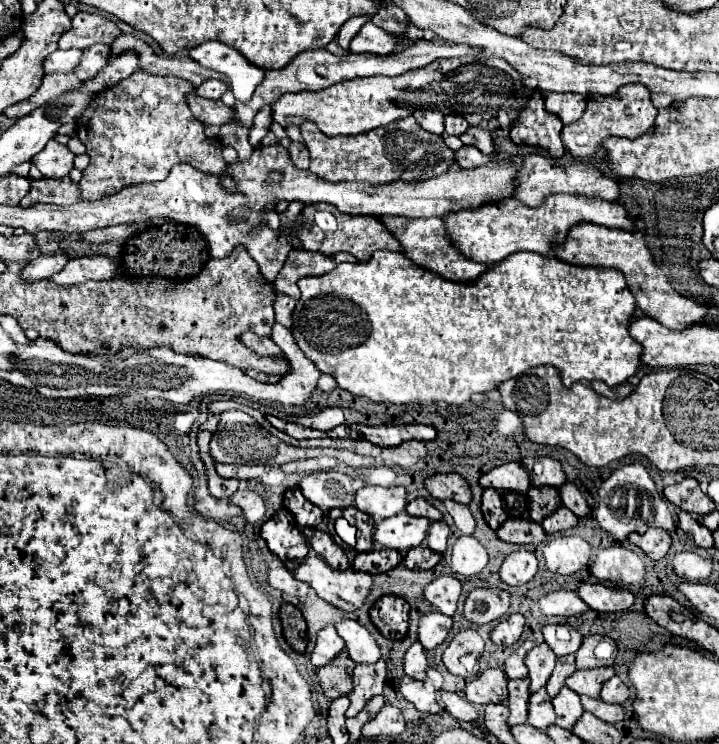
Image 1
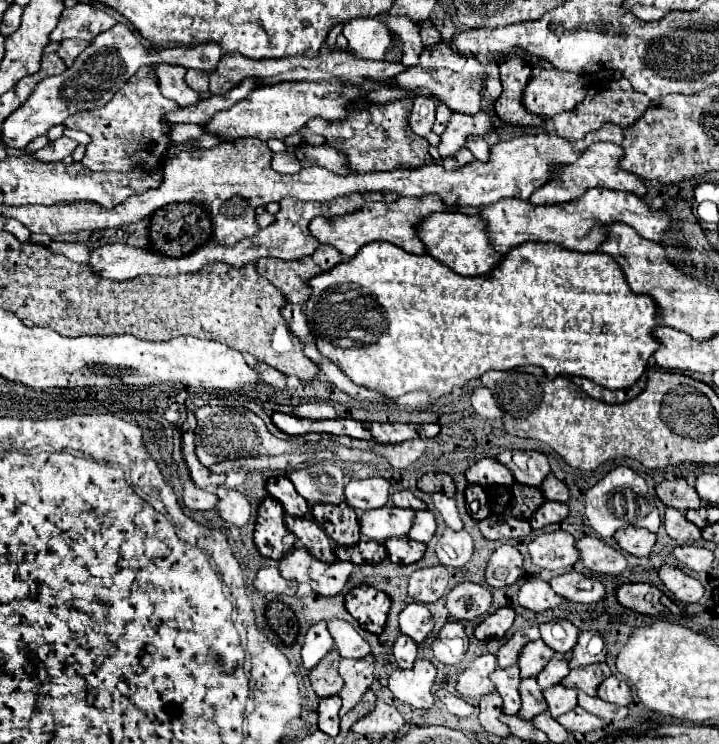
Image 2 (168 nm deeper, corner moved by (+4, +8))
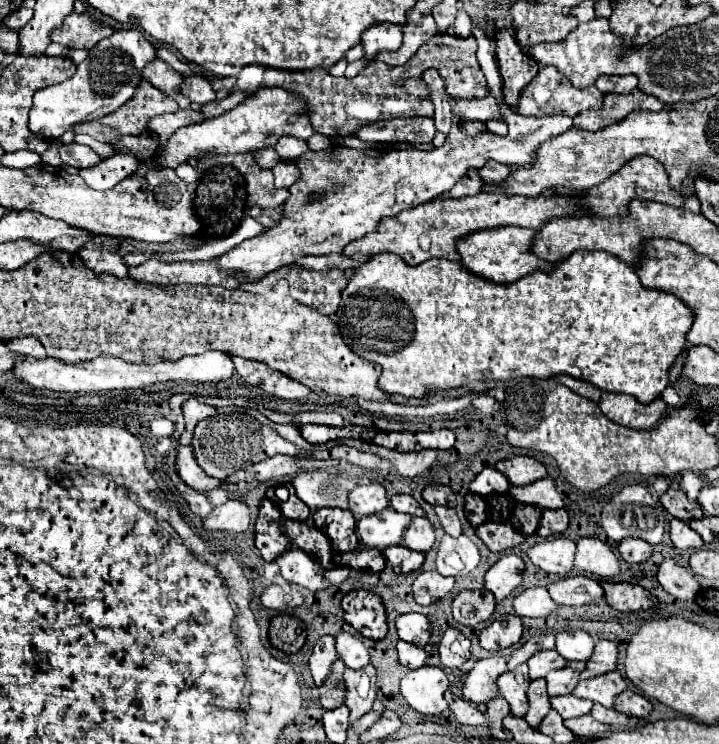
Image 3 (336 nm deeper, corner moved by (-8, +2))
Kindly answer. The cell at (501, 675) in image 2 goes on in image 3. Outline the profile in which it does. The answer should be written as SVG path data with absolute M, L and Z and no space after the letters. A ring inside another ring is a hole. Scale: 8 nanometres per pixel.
M518 666L516 670L508 670L498 678L498 688L500 696L510 704L510 714L512 716L524 716L528 710L528 700L526 700L526 688L530 684L528 676L528 666Z

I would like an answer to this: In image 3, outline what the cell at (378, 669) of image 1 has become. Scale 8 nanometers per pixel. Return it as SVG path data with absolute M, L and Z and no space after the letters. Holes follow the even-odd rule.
M346 670L344 672L344 684L346 684L346 700L344 704L350 710L350 722L358 720L366 712L372 710L372 702L376 698L372 678L364 678L364 670Z

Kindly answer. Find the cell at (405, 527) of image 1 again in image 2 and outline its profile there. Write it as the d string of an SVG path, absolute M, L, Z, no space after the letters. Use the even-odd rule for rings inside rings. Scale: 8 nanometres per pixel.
M386 504L384 508L368 510L360 516L360 530L370 540L386 542L394 536L408 536L414 520L414 510L410 508L396 508Z

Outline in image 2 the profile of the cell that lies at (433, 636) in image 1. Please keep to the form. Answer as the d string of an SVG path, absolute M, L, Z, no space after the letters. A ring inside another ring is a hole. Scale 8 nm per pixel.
M412 602L402 610L400 630L402 630L402 634L408 634L418 644L426 640L426 636L432 632L432 628L434 628L434 618L432 618L430 610L426 608L426 604Z

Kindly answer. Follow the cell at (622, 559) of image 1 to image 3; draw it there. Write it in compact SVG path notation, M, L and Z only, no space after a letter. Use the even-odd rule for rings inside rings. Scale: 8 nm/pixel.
M580 538L576 542L574 568L578 572L588 572L598 580L620 574L620 564L616 554L606 542L600 542L598 538Z

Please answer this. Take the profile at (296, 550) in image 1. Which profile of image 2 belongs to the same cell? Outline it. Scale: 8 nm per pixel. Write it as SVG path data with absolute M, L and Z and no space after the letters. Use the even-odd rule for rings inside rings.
M266 498L260 504L258 518L256 518L256 530L254 530L254 544L260 550L260 554L282 560L288 552L294 548L296 536L286 528L284 524L284 508L278 500Z

